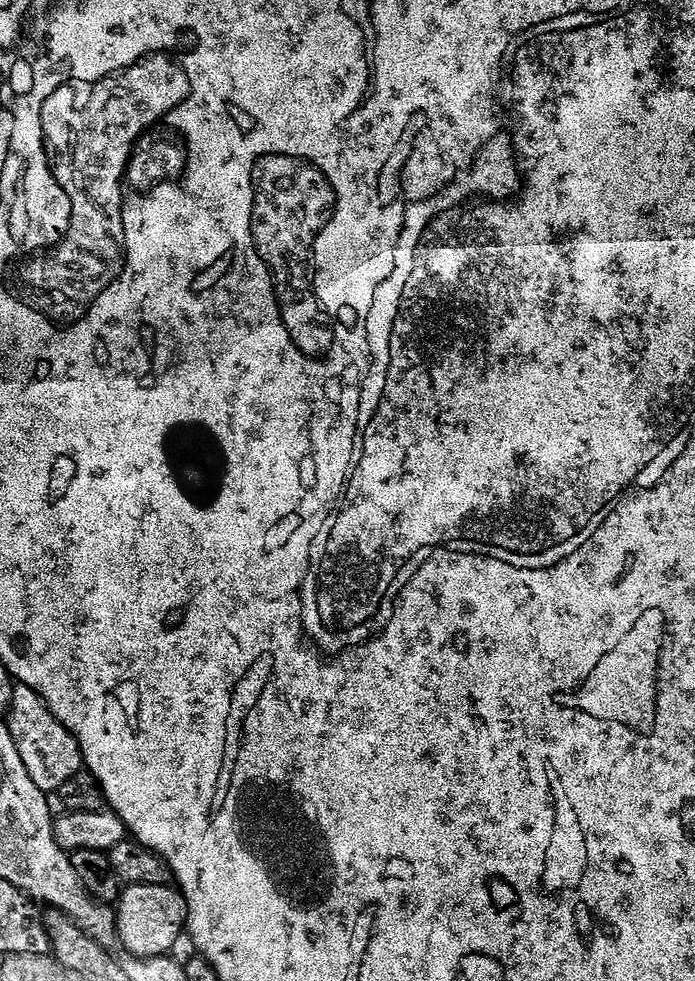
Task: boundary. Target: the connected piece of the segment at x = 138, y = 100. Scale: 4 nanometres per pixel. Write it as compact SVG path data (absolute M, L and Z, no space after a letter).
M153 54L142 58L134 66L123 68L121 72L116 72L113 76L107 76L101 80L95 80L92 84L73 80L70 84L58 86L58 90L54 90L54 94L50 94L50 98L46 98L40 117L42 118L42 134L44 135L44 153L48 155L51 179L54 181L55 187L56 184L60 187L61 193L70 194L72 200L76 200L76 232L80 232L80 236L100 236L100 232L92 232L92 228L108 228L108 232L112 232L112 244L100 244L100 240L96 240L96 252L104 252L104 264L120 264L120 244L116 244L116 240L120 240L120 196L126 187L128 162L132 159L132 152L135 150L137 142L148 129L154 127L164 117L169 116L179 104L186 102L186 98L191 93L192 87L186 70L181 68L171 55Z

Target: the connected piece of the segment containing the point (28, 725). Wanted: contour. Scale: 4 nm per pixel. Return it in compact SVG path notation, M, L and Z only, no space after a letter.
M16 684L12 690L12 700L6 711L8 729L14 738L14 746L18 746L18 755L22 758L22 766L26 766L26 774L34 778L34 786L38 786L45 794L56 794L70 778L74 778L84 768L84 755L76 736L54 718L54 714L46 706L46 702L30 686Z

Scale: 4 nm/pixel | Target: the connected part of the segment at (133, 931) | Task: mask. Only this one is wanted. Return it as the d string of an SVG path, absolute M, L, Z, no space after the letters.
M127 885L121 891L114 908L116 914L116 935L119 947L128 951L129 957L149 960L155 956L168 956L171 948L180 940L180 932L186 928L186 905L184 897L175 887Z

